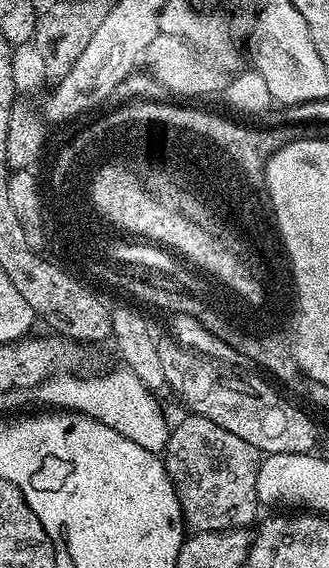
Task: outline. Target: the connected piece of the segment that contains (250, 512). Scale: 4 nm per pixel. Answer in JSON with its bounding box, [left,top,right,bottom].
[164,413,264,532]

